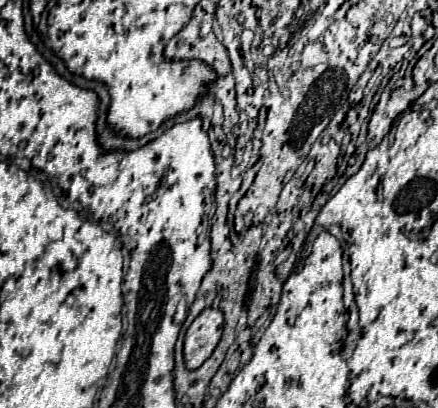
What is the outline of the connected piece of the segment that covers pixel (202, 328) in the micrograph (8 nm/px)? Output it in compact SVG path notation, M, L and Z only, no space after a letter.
M207 308L193 320L193 324L185 334L183 346L187 370L199 368L211 356L221 338L221 330L223 330L223 312L217 308Z

